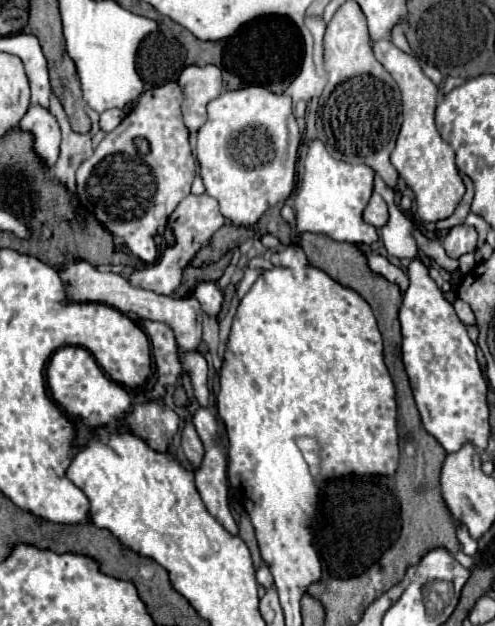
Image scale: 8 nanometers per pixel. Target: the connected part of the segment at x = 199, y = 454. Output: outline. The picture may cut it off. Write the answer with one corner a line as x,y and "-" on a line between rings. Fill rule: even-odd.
192,414
186,418
186,426
182,430
182,450
184,450
190,466
194,470
198,470
202,464
202,458
204,458
204,444
200,440
194,424
192,424

